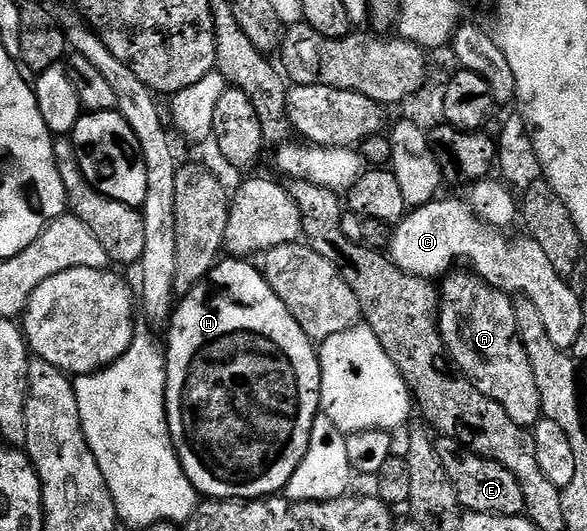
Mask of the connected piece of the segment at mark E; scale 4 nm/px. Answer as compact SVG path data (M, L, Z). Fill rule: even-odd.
M439 438L433 448L447 482L456 493L459 508L475 515L523 514L526 502L523 500L520 485L502 465L472 453L457 439Z

